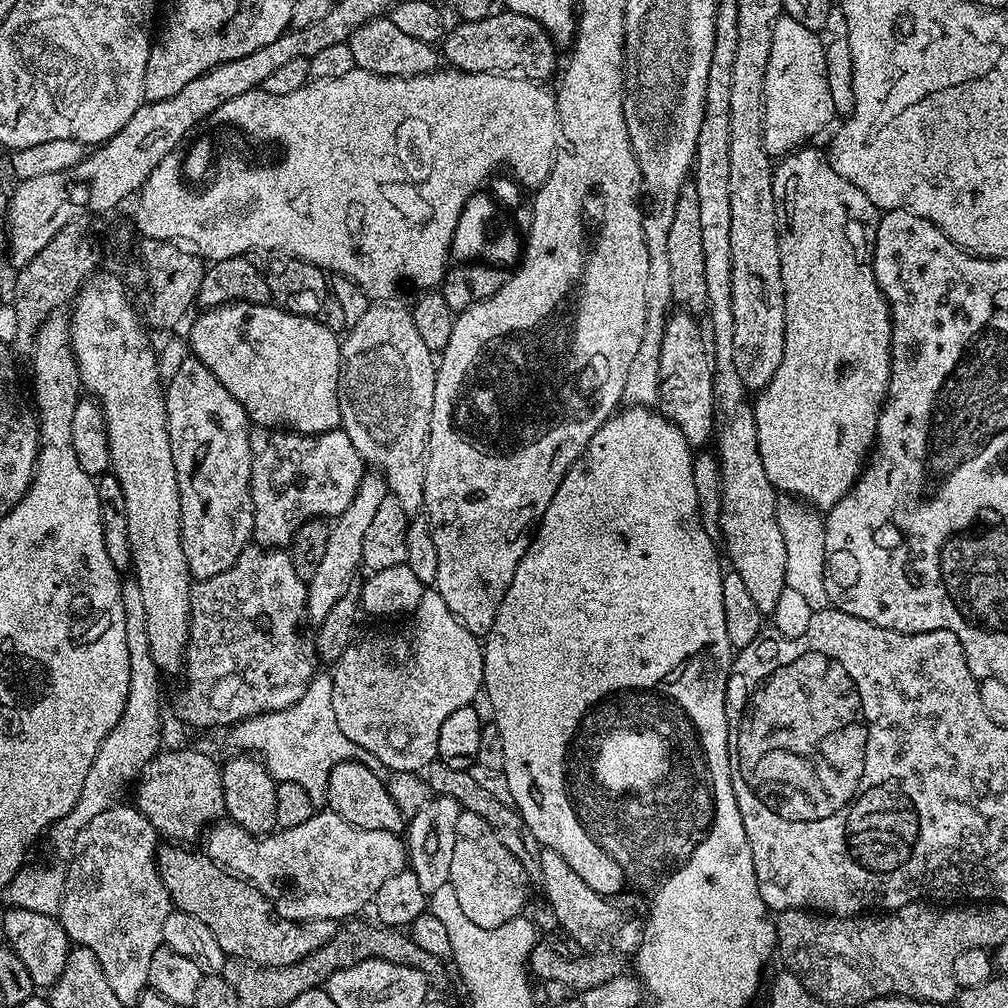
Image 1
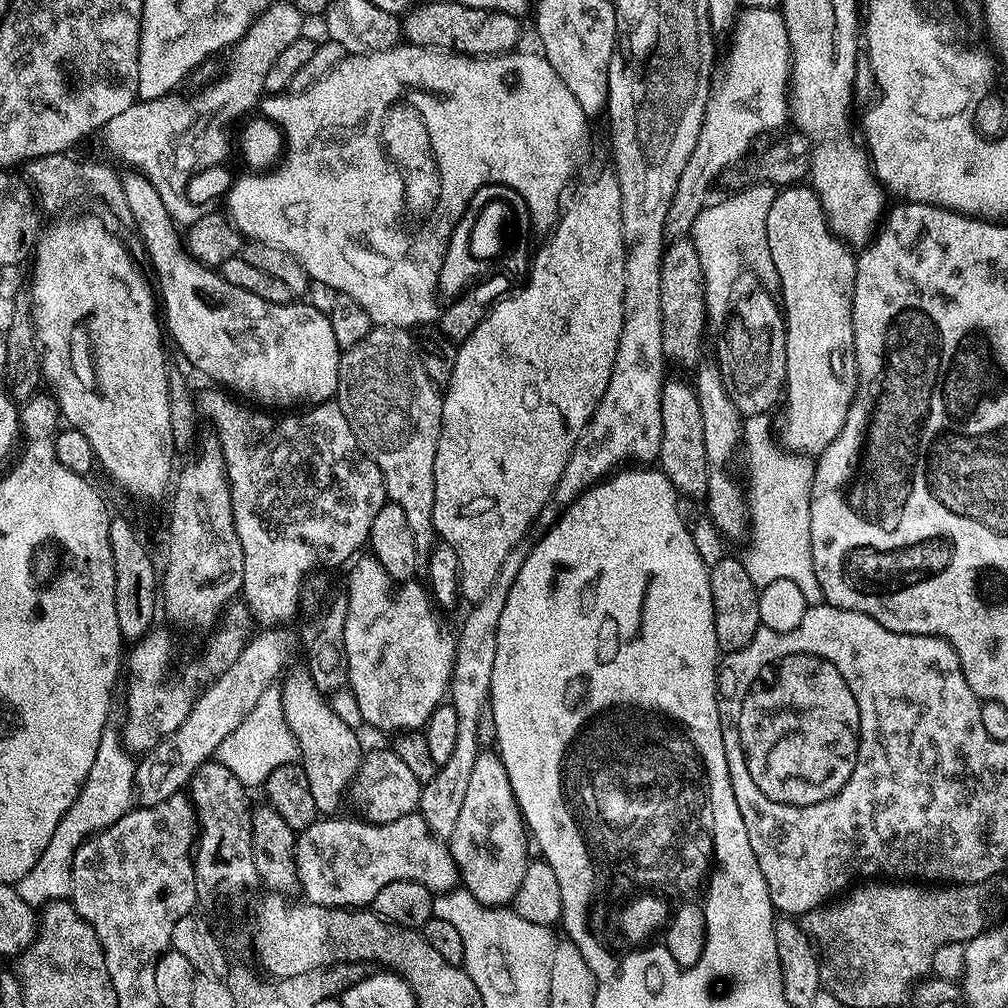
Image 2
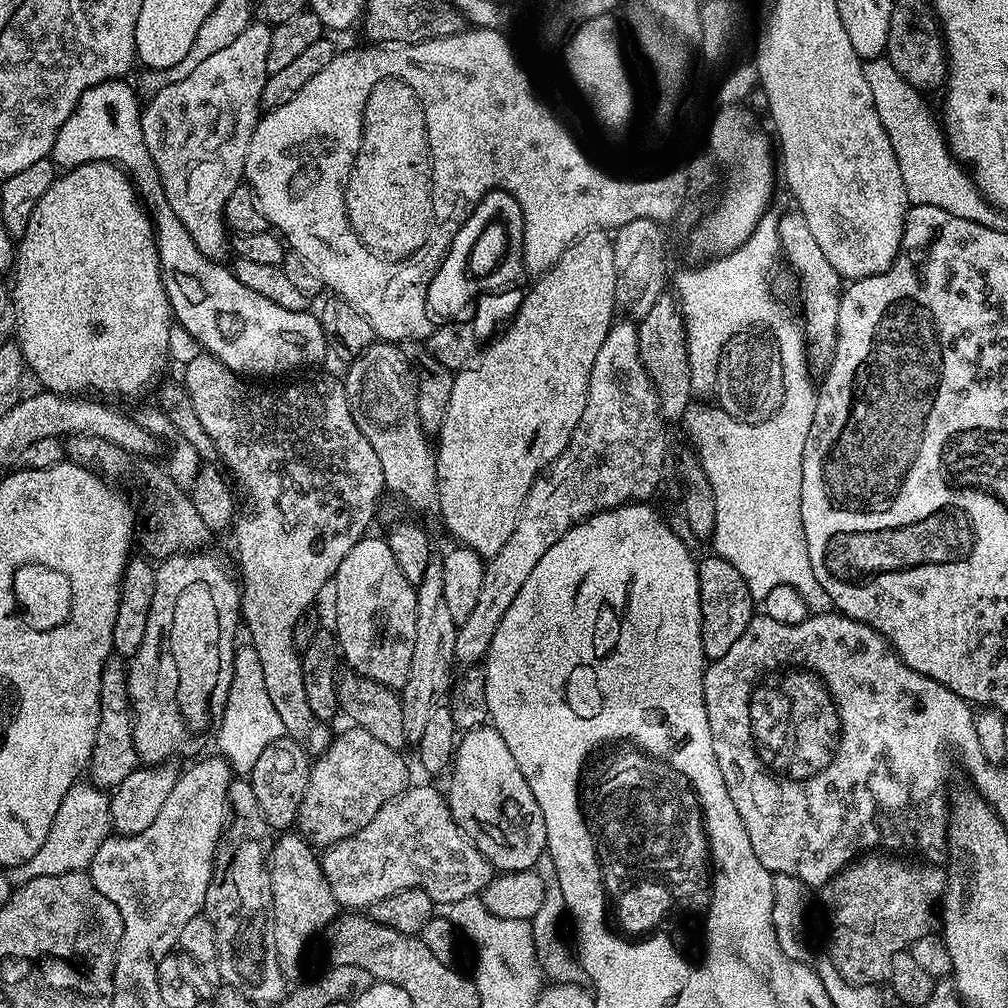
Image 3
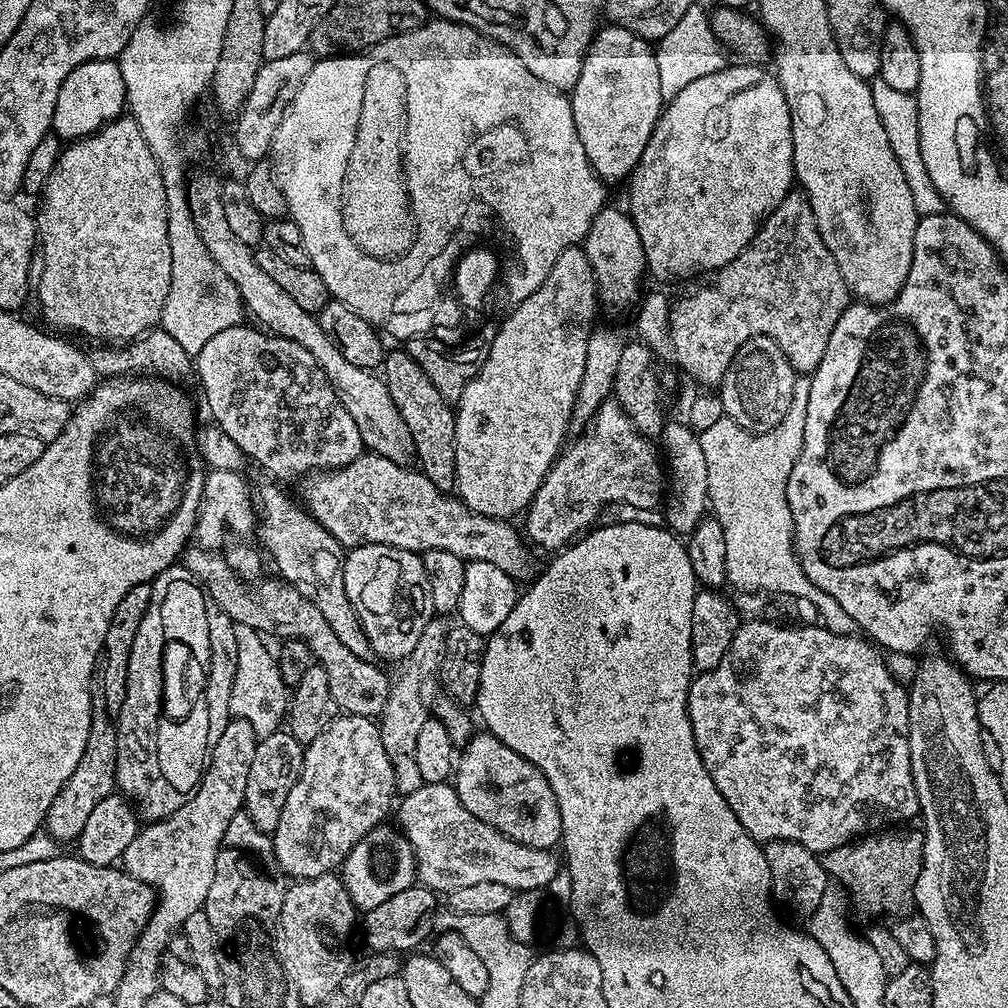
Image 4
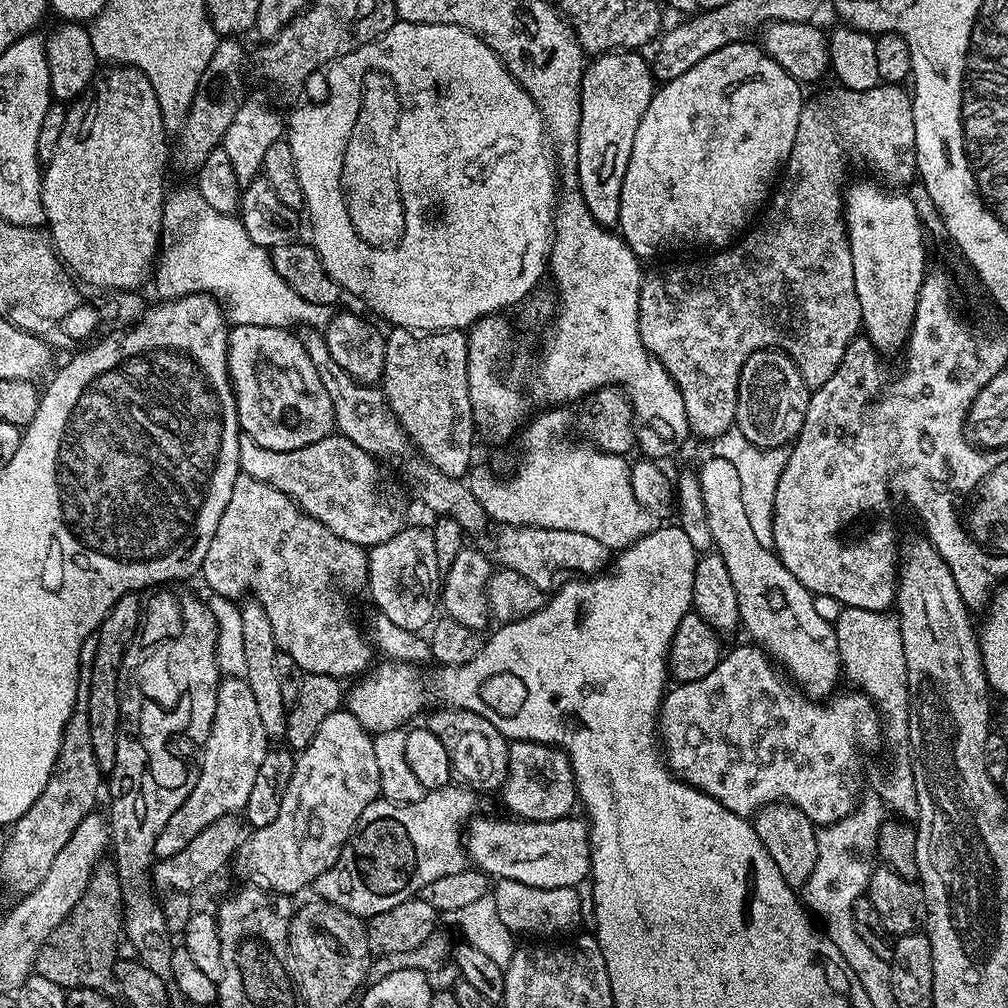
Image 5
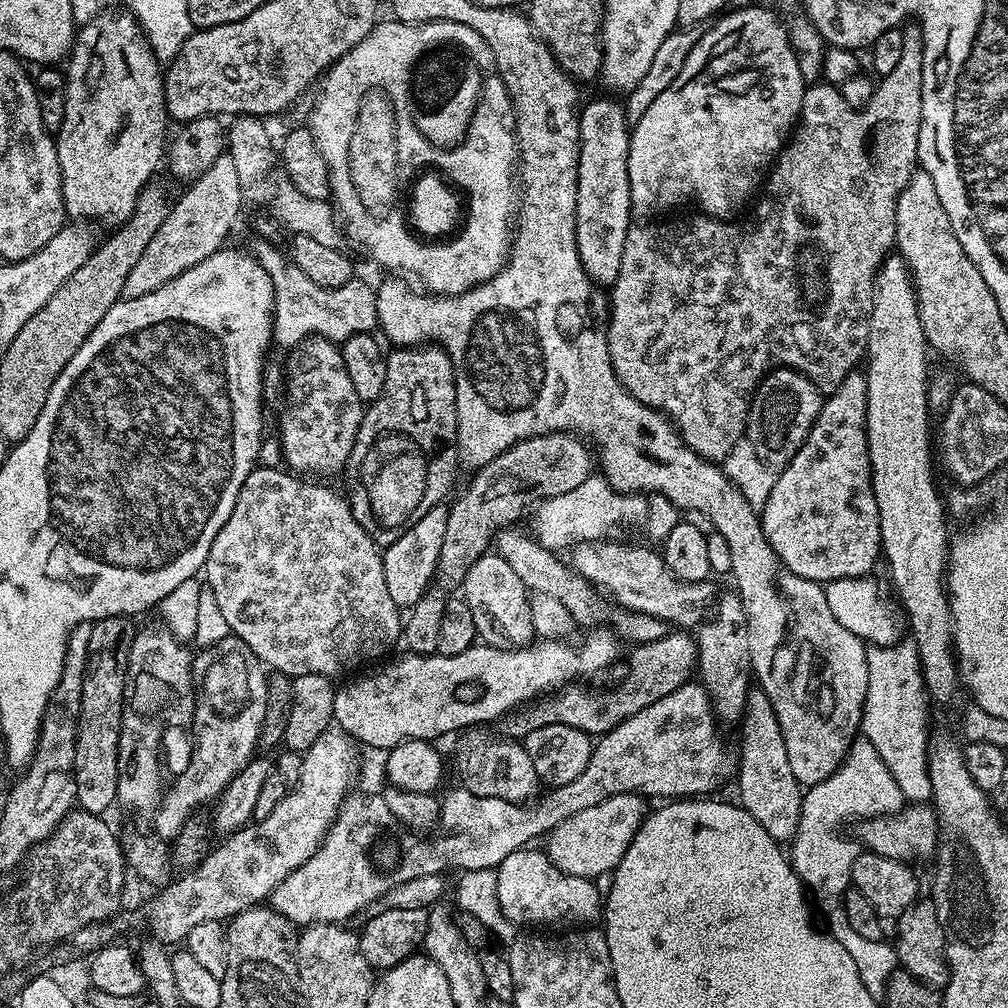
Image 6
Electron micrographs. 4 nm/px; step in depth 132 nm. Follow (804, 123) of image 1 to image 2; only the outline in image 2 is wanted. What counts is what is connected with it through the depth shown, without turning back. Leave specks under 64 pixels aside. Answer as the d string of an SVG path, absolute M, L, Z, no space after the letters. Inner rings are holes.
M744 8L740 15L736 17L735 25L730 33L732 45L728 48L728 61L724 64L724 77L719 77L718 83L711 89L708 105L704 111L704 121L702 122L702 130L698 134L698 142L694 146L694 152L690 154L690 158L686 161L686 166L682 169L682 176L678 178L678 190L674 190L674 202L670 202L670 214L666 218L666 226L664 227L664 235L668 238L684 238L689 235L694 226L694 218L698 218L698 214L709 203L708 191L712 188L712 183L716 178L729 166L737 163L736 156L747 157L749 155L748 147L751 146L752 140L759 138L763 132L776 132L785 123L790 120L790 77L792 75L792 51L790 50L790 42L788 41L788 31L784 25L784 17L779 11L750 9Z

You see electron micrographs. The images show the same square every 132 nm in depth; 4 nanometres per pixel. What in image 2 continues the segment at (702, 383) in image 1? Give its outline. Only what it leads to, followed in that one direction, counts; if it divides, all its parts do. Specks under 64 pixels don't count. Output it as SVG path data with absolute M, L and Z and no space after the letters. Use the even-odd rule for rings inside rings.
M665 379L662 386L662 446L658 467L670 478L681 497L696 500L708 495L706 441L702 431L702 406L698 406L695 387L684 380Z

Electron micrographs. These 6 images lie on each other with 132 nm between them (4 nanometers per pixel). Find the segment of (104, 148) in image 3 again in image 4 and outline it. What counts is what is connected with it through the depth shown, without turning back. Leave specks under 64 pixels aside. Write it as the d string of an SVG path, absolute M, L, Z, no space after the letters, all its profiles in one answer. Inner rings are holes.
M85 60L79 64L62 82L60 87L60 103L54 110L51 131L59 136L61 141L71 142L81 140L83 136L94 134L111 120L118 120L126 112L126 86L122 82L122 70L116 60Z

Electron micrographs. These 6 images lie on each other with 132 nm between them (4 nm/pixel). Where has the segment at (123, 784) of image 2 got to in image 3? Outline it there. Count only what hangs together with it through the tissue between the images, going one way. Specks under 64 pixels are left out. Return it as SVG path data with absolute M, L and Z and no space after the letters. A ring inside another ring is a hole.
M91 782L72 784L66 798L62 798L58 806L58 814L54 814L54 822L50 822L50 834L46 834L46 842L42 842L34 858L7 869L9 882L19 886L34 878L85 871L92 863L94 854L98 854L98 846L102 846L102 842L110 835L112 819L108 813L109 799L105 789L97 788Z

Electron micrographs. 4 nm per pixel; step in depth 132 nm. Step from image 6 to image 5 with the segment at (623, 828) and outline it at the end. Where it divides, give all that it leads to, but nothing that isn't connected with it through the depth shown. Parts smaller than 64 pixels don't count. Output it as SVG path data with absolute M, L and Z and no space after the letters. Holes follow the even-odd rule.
M569 814L567 816L562 817L561 820L524 820L521 822L519 819L516 818L508 818L512 820L480 820L481 818L476 818L471 821L467 825L466 828L466 856L469 861L475 867L479 868L481 872L484 872L487 876L490 878L495 878L496 880L517 880L518 882L522 882L526 886L534 886L535 888L576 888L577 884L582 882L583 879L586 879L590 876L591 870L592 870L592 843L588 840L588 824L585 823L583 819L575 820L575 815Z

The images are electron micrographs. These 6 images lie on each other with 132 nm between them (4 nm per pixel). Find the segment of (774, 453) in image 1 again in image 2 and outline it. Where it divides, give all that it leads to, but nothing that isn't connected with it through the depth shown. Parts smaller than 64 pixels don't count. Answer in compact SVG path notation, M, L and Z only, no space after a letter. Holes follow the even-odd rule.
M788 186L777 191L770 214L766 214L766 238L780 284L786 325L784 421L778 424L778 432L791 451L816 458L838 438L856 396L852 325L856 256L832 233L820 199L810 186Z

